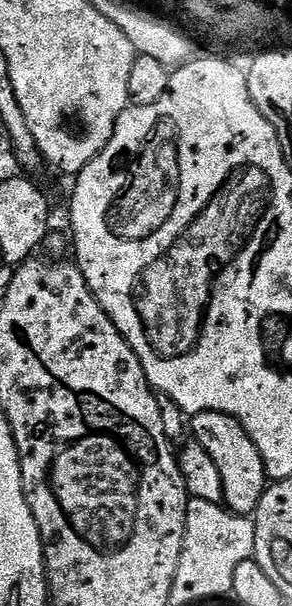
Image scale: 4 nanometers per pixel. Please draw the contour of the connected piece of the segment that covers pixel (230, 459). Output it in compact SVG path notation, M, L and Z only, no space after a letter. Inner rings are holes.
M204 412L195 414L189 419L189 429L194 429L193 437L212 456L216 469L220 472L220 480L224 484L225 505L234 514L253 515L258 509L268 485L264 460L252 444L248 432L232 416L220 412Z

